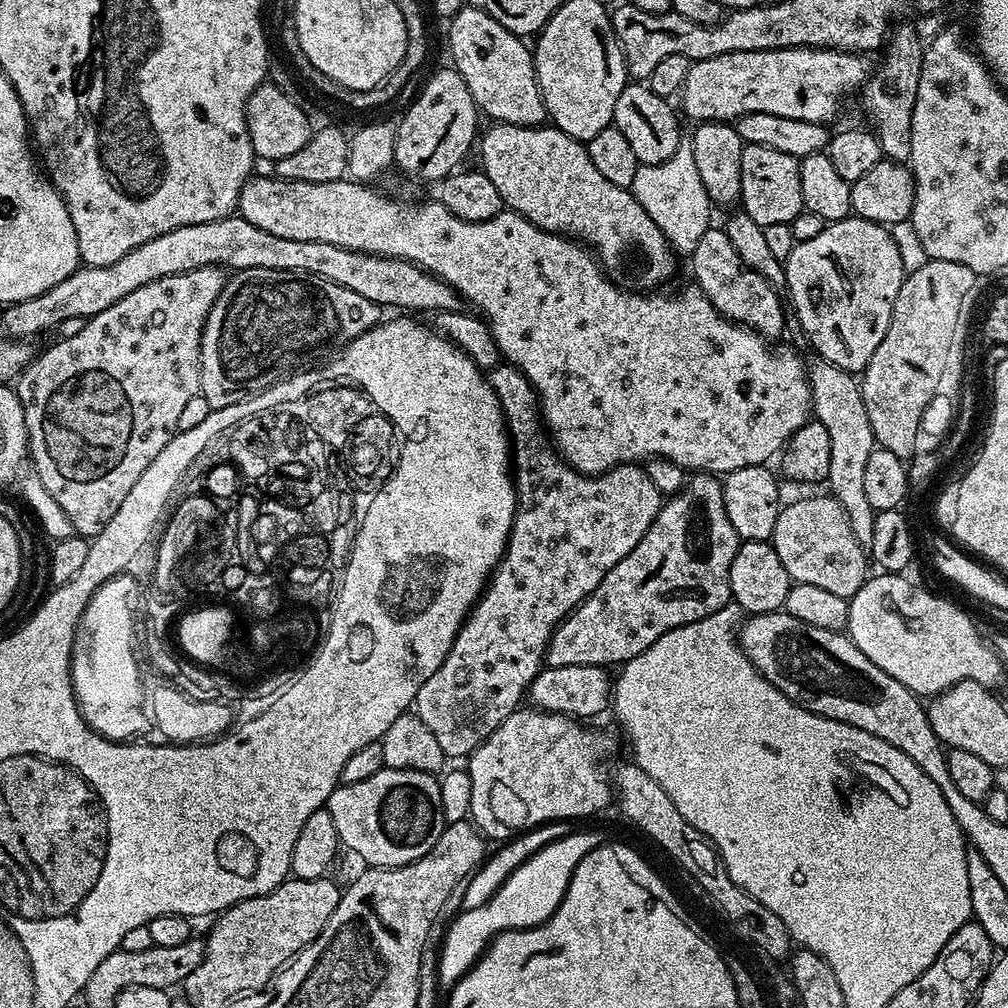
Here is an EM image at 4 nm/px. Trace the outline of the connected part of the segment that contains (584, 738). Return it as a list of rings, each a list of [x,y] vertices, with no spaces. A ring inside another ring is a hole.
[[[524,706],[512,712],[510,718],[506,718],[506,722],[502,722],[502,726],[498,726],[498,730],[494,730],[494,734],[490,734],[490,738],[486,738],[486,742],[482,742],[482,746],[478,746],[478,750],[474,750],[471,756],[467,757],[466,769],[471,783],[470,820],[489,841],[507,842],[517,834],[539,828],[541,825],[547,825],[553,821],[571,821],[572,816],[592,816],[607,806],[608,799],[613,799],[613,785],[609,781],[607,784],[603,774],[596,769],[596,763],[607,758],[608,751],[612,748],[612,740],[606,733],[595,732],[594,729],[587,728],[584,724],[587,723],[570,716],[563,716],[557,712],[542,712],[538,708]]]

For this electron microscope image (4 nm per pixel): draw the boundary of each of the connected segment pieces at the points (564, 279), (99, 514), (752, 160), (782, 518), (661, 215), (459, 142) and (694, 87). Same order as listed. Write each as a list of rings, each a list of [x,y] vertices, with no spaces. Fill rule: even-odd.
[[[256,174],[242,186],[238,212],[246,222],[258,226],[258,230],[278,234],[278,238],[298,238],[302,242],[330,242],[346,250],[365,252],[374,256],[393,256],[399,260],[408,260],[427,270],[430,275],[437,276],[439,280],[445,280],[467,303],[469,300],[473,304],[471,307],[487,321],[494,334],[494,342],[498,342],[501,357],[519,368],[520,373],[531,382],[536,395],[540,397],[542,419],[560,455],[567,460],[571,468],[585,472],[587,476],[598,476],[601,472],[609,472],[611,468],[617,468],[620,464],[647,462],[653,458],[672,460],[686,470],[713,474],[742,470],[742,466],[767,465],[768,459],[772,455],[775,457],[803,424],[809,423],[813,411],[806,360],[803,360],[794,349],[787,348],[784,342],[773,347],[751,328],[727,320],[695,283],[688,282],[681,290],[680,296],[667,296],[664,290],[652,290],[645,294],[640,290],[622,288],[604,275],[600,261],[585,245],[567,236],[542,230],[534,226],[534,222],[519,216],[516,212],[505,210],[486,222],[466,222],[450,214],[446,206],[436,203],[435,200],[431,198],[425,200],[425,204],[403,204],[402,201],[391,200],[390,197],[375,192],[372,186],[365,186],[351,178],[334,182],[290,182],[281,180],[275,174],[269,176]]]
[[[213,266],[190,270],[186,274],[174,274],[154,282],[146,282],[146,286],[138,286],[138,290],[126,294],[126,298],[114,302],[114,306],[106,306],[102,314],[91,316],[89,320],[83,321],[77,327],[80,329],[73,336],[50,345],[41,356],[39,353],[15,381],[14,395],[22,402],[22,410],[26,418],[31,467],[38,474],[42,486],[46,486],[46,491],[54,498],[54,502],[62,506],[66,518],[70,518],[75,535],[95,538],[99,532],[104,531],[106,522],[114,518],[118,506],[122,506],[122,501],[128,497],[130,489],[138,482],[138,478],[142,478],[142,470],[146,470],[146,466],[150,466],[150,462],[158,458],[162,446],[166,446],[166,442],[170,442],[170,438],[176,435],[181,427],[180,419],[183,418],[188,403],[200,396],[200,339],[206,318],[212,309],[212,303],[216,301],[218,294],[222,294],[225,279],[225,269]]]
[[[745,144],[742,150],[742,186],[740,187],[739,203],[743,212],[758,226],[778,226],[779,224],[791,225],[794,218],[804,211],[802,202],[802,174],[800,173],[800,160],[790,154],[782,154],[782,150],[770,150],[770,146]]]
[[[831,494],[823,495],[804,496],[793,504],[785,503],[778,514],[778,522],[774,522],[770,543],[778,558],[782,558],[782,566],[786,566],[786,574],[792,581],[822,586],[833,594],[850,598],[868,581],[870,556],[865,545],[854,538],[846,510],[838,506]]]
[[[681,142],[678,150],[674,150],[674,154],[666,158],[666,162],[639,165],[630,191],[634,198],[638,198],[638,202],[642,202],[642,210],[646,210],[650,218],[654,218],[658,230],[666,234],[677,253],[692,253],[694,246],[698,246],[701,241],[702,234],[706,234],[706,230],[713,223],[714,205],[706,194],[706,186],[702,186],[691,143]]]
[[[451,67],[436,72],[409,106],[396,129],[395,167],[416,180],[435,182],[457,171],[468,151],[478,140],[478,109],[466,82]],[[449,68],[449,69],[448,69]]]
[[[775,48],[774,50],[762,50],[761,52],[731,52],[730,54],[718,54],[714,58],[706,58],[692,62],[689,72],[685,76],[682,87],[682,97],[684,96],[683,115],[689,116],[692,122],[703,122],[706,120],[722,120],[725,122],[735,121],[738,116],[745,116],[751,112],[761,112],[762,114],[779,114],[782,118],[802,118],[802,122],[818,122],[819,124],[831,125],[831,120],[840,112],[840,103],[851,94],[852,91],[863,89],[865,80],[870,75],[869,57],[864,54],[854,52],[838,52],[835,48]]]

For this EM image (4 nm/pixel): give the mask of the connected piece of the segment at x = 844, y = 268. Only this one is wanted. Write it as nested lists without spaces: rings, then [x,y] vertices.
[[[857,216],[835,220],[825,225],[817,237],[799,241],[783,261],[783,266],[791,311],[792,308],[796,311],[796,320],[808,335],[815,355],[847,372],[863,373],[870,358],[874,358],[874,350],[878,350],[878,342],[886,338],[894,310],[894,298],[898,298],[898,290],[906,275],[891,231],[885,225]]]

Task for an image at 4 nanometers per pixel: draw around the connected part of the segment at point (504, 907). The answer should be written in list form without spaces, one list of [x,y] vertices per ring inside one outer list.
[[[573,831],[561,840],[545,845],[518,866],[484,905],[461,911],[460,917],[449,926],[444,936],[444,945],[440,948],[440,965],[436,968],[436,976],[441,986],[445,990],[455,988],[456,983],[475,966],[476,961],[484,955],[484,949],[500,933],[534,928],[550,919],[566,894],[578,862],[582,862],[590,850],[599,848],[601,843],[602,837],[596,832]]]

